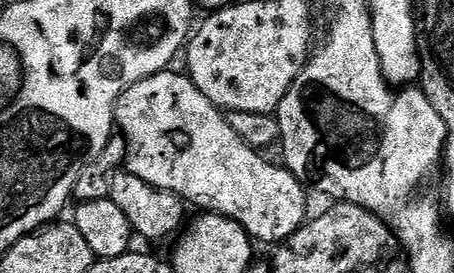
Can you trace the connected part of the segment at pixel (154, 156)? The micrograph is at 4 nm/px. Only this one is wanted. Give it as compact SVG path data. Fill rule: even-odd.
M174 68L161 70L159 74L148 76L136 84L132 84L132 88L128 88L118 98L118 103L114 109L114 121L117 129L120 131L121 137L126 139L125 173L132 176L140 176L140 180L144 180L144 184L172 192L187 203L193 204L195 202L200 208L199 211L211 214L223 214L225 218L230 218L236 224L240 224L240 228L244 228L255 243L274 242L273 244L281 244L285 238L292 236L292 232L296 232L301 228L303 222L307 221L307 187L299 182L298 177L290 170L287 170L285 165L277 164L278 166L273 166L272 163L265 162L262 159L265 157L259 151L254 150L248 144L244 144L244 140L240 140L240 136L236 136L236 132L232 132L232 124L229 117L219 110L217 106L214 106L212 100L208 100L208 96L204 96L204 92L200 92L200 88L196 88L196 84L189 76L182 72L177 74L176 70Z

